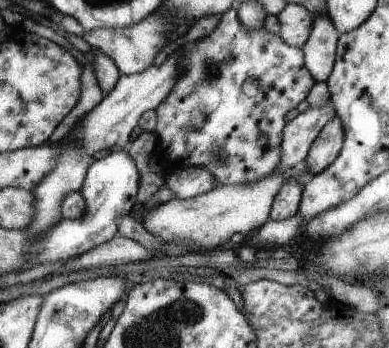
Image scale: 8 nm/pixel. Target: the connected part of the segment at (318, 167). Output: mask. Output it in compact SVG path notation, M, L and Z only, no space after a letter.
M336 116L322 128L306 156L305 163L312 176L323 172L339 156L344 140L343 121Z

